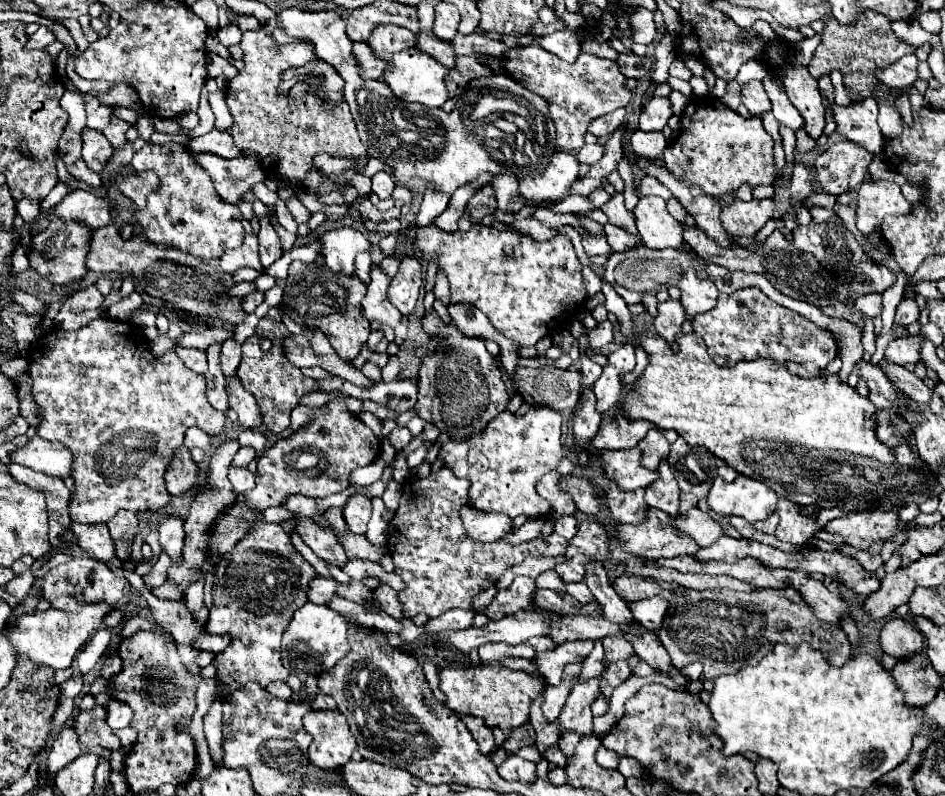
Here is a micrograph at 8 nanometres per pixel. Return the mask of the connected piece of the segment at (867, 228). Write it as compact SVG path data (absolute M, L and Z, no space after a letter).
M865 180L863 186L857 190L857 228L863 234L869 234L873 228L879 228L881 218L891 216L891 214L909 214L911 212L911 204L903 198L901 188L895 182L889 180Z

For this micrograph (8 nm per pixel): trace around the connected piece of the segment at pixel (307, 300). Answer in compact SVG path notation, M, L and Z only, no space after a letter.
M291 262L281 308L293 322L319 328L343 360L355 360L371 332L369 320L361 314L361 298L365 292L367 286L355 276L331 272L327 266Z

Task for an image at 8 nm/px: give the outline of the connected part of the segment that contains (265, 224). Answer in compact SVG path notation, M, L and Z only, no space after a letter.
M259 218L259 226L261 226L261 230L257 234L257 238L259 238L259 260L267 268L283 254L283 250L281 250L277 232L269 224L269 218Z

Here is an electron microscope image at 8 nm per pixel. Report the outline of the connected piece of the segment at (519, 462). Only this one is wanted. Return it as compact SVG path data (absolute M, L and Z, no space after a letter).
M541 404L519 418L505 410L497 414L481 434L473 436L475 438L465 442L449 440L439 450L445 466L449 466L457 478L471 482L469 498L473 506L481 512L503 512L511 518L521 514L527 518L547 516L551 506L535 492L535 484L543 474L555 470L561 458L571 454L571 448L561 444L561 414Z

